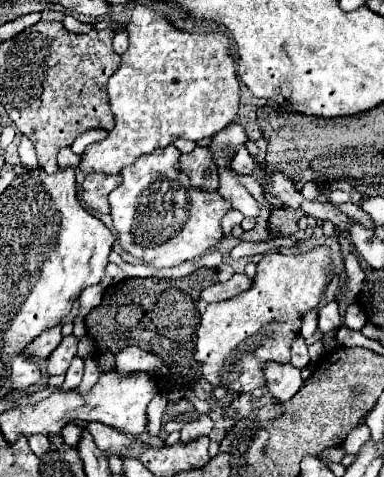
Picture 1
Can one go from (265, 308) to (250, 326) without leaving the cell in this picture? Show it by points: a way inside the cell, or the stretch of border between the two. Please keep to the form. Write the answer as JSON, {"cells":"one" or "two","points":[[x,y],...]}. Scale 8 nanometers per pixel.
{"cells":"one","points":[[256,316]]}

